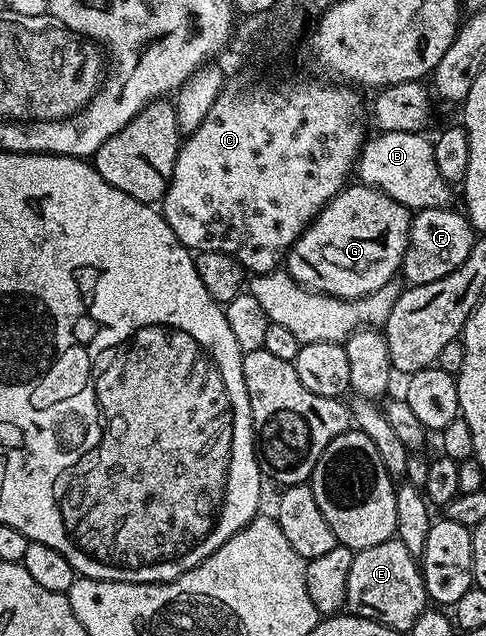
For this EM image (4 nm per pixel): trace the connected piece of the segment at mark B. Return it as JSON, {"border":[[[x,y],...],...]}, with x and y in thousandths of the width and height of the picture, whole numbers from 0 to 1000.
{"border":[[[784,208],[767,215],[767,220],[763,215],[741,234],[741,250],[733,255],[728,270],[739,288],[759,289],[765,296],[786,299],[815,318],[833,321],[844,330],[918,327],[932,319],[932,291],[924,289],[920,280],[905,270],[901,255],[893,248],[893,230],[883,215],[872,215],[864,208]]]}

